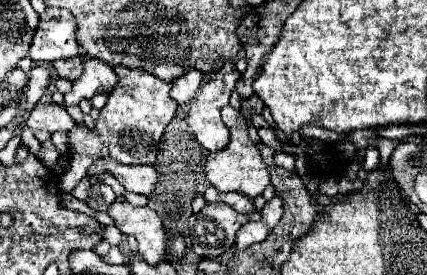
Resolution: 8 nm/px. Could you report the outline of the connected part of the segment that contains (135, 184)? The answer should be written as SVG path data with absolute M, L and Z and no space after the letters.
M115 160L93 162L87 170L87 176L99 176L99 174L111 174L125 186L125 190L145 196L151 194L157 182L157 172L153 166L127 166Z

